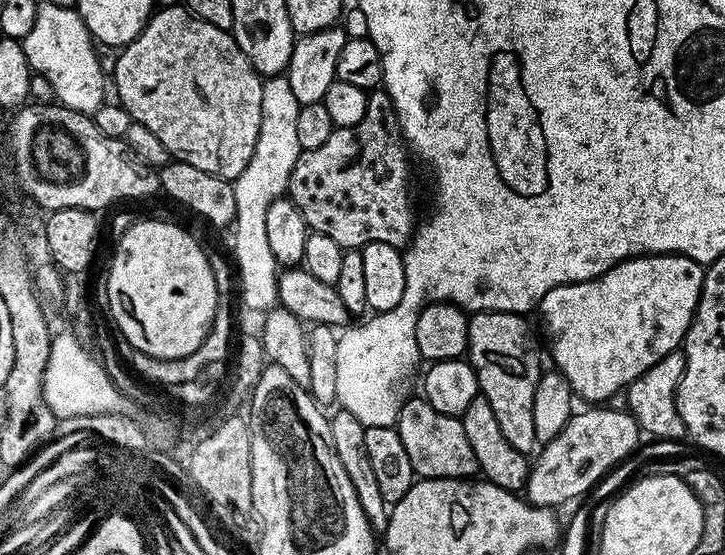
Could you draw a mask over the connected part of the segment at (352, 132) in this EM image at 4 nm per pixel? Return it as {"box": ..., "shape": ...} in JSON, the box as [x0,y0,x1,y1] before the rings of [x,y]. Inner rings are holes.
{"box":[287,90,418,250],"shape":[[[372,90],[368,92],[368,113],[362,118],[360,124],[353,128],[337,128],[330,134],[325,144],[318,146],[318,150],[301,152],[294,170],[290,174],[288,183],[287,199],[292,201],[292,205],[302,214],[302,218],[308,223],[309,229],[318,234],[326,234],[333,242],[338,242],[338,246],[345,250],[359,250],[367,246],[370,242],[386,242],[386,246],[404,250],[412,243],[412,233],[418,227],[418,220],[412,217],[412,200],[408,197],[408,156],[410,160],[410,149],[400,130],[400,118],[396,115],[396,109],[392,107],[392,99],[383,90]]]}

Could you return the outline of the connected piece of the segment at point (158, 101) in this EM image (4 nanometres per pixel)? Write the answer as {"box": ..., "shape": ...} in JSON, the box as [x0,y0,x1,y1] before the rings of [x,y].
{"box":[114,6,262,182],"shape":[[[184,6],[160,8],[153,11],[142,34],[138,34],[138,38],[124,45],[122,51],[117,55],[114,83],[116,83],[116,92],[120,95],[118,104],[129,112],[135,123],[146,126],[146,130],[151,130],[160,139],[162,146],[166,146],[169,157],[186,162],[190,166],[198,166],[198,170],[206,170],[206,174],[220,176],[229,182],[236,180],[238,174],[246,170],[250,162],[250,154],[254,154],[254,146],[258,142],[258,126],[262,122],[262,77],[260,73],[253,70],[246,54],[242,54],[231,31],[218,26],[210,26],[210,22],[202,22],[202,18],[198,18]]]}

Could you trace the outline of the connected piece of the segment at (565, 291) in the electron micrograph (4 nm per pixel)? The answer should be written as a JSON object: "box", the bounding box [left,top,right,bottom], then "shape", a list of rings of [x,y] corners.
{"box":[538,254,705,402],"shape":[[[653,254],[651,256],[633,256],[630,260],[624,260],[621,264],[615,264],[608,272],[603,272],[594,280],[583,280],[577,284],[563,284],[554,290],[550,290],[550,294],[546,294],[540,299],[538,312],[544,315],[544,328],[548,331],[548,340],[552,343],[552,360],[555,371],[560,372],[566,378],[566,382],[570,382],[573,393],[577,397],[580,396],[584,402],[608,402],[611,396],[616,396],[625,391],[628,385],[633,384],[639,376],[646,374],[646,370],[650,370],[650,366],[654,366],[654,362],[658,362],[662,358],[666,358],[666,354],[677,351],[683,345],[684,335],[688,332],[688,328],[692,325],[692,319],[696,313],[696,307],[700,301],[700,291],[702,290],[702,282],[704,281],[705,265],[694,262],[690,258],[679,254]]]}

